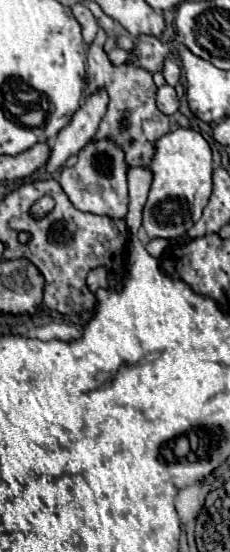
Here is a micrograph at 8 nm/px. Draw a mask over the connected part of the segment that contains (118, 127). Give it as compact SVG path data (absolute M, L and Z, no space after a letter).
M99 30L97 38L93 40L93 44L89 46L89 52L87 52L89 86L87 86L85 94L97 90L97 88L105 88L109 94L107 114L103 116L95 138L117 140L117 144L121 144L121 148L125 150L127 166L149 166L153 160L153 154L155 154L155 142L169 132L169 118L155 106L157 86L153 84L151 74L145 72L143 68L133 68L129 64L123 64L123 66L111 64L103 50L105 40L107 40L107 34L103 30Z

